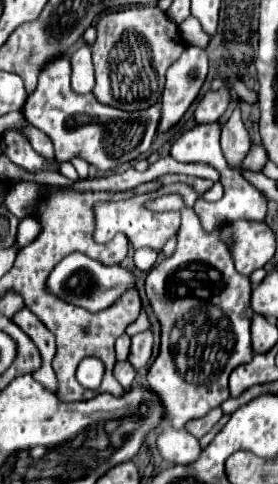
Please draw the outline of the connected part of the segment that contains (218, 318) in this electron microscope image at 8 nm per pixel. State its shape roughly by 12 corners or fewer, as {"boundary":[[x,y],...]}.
{"boundary":[[182,211],[144,283],[160,323],[148,383],[182,429],[254,357],[252,285]]}

